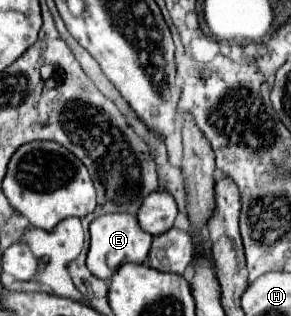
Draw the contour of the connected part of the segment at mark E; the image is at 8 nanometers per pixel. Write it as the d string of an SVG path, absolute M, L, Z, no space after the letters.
M110 213L90 223L90 249L88 249L88 271L98 279L110 279L122 263L144 263L148 259L152 237L140 229L138 219L130 213Z

